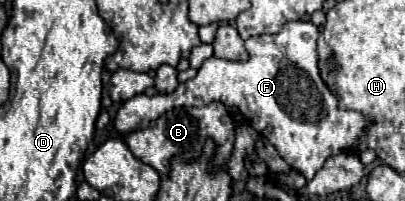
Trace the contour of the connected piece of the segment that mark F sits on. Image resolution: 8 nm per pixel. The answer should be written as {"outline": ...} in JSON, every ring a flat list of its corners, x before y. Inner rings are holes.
{"outline":[[300,20,286,22,278,34,252,36,246,40,246,50,250,54,248,62,230,62,212,56,204,60,192,80,182,82,172,94,138,94,124,102,116,112,112,130,116,134,144,130,170,108,206,106,212,100,220,100,226,106,236,104,252,128,260,130,276,146,288,166,300,170,310,180,328,156,350,152,368,124,358,112,340,112,336,96,322,82,316,54,318,34,312,22]]}

